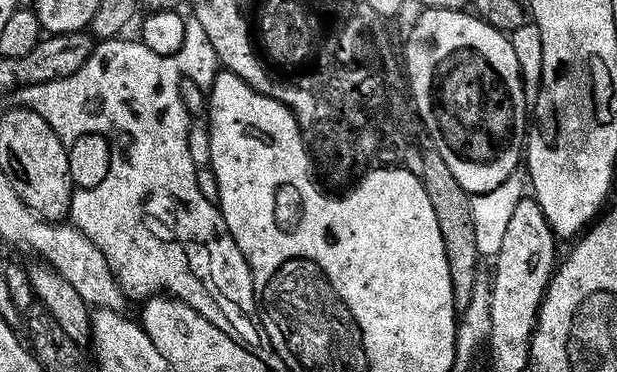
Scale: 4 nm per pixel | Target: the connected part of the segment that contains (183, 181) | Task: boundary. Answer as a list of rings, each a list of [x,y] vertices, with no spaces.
[[[193,17],[185,20],[186,40],[174,55],[152,53],[141,41],[134,43],[127,37],[99,42],[94,56],[72,77],[44,85],[23,87],[17,92],[17,102],[29,111],[40,113],[63,141],[73,141],[85,135],[102,135],[110,143],[108,177],[96,189],[75,190],[70,206],[69,222],[77,227],[108,261],[114,279],[127,300],[145,300],[154,293],[169,292],[181,303],[195,307],[208,316],[228,337],[239,343],[254,345],[258,331],[240,316],[234,315],[230,303],[250,303],[256,288],[244,253],[236,245],[221,211],[201,196],[197,185],[199,167],[189,156],[189,133],[192,116],[182,100],[184,80],[199,85],[213,84],[220,64],[204,25]]]

